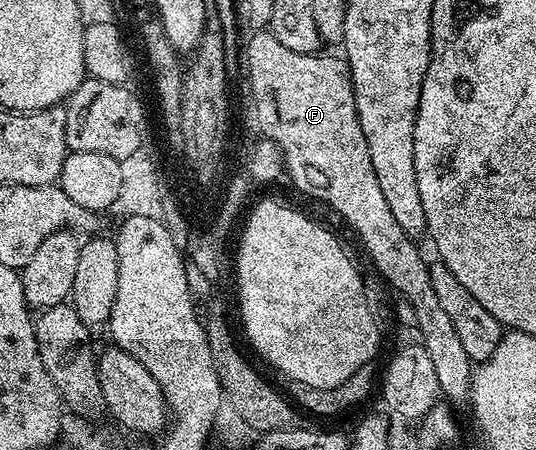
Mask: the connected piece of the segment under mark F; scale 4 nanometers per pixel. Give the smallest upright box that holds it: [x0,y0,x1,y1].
[246,30,472,405]

